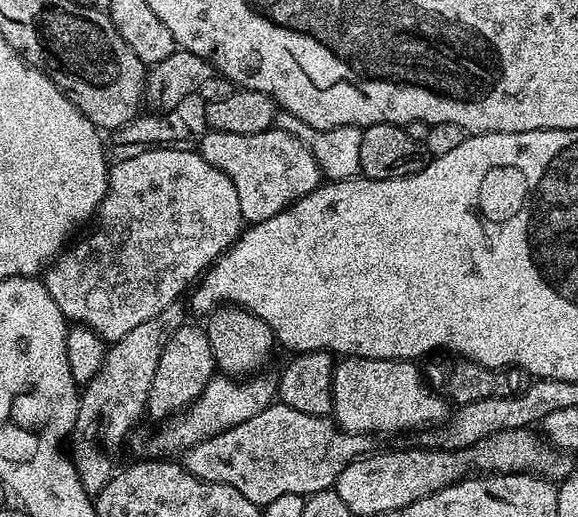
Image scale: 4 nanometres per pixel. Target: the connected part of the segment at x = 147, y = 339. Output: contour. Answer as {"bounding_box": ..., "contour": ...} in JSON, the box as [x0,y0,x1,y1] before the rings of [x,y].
{"bounding_box":[69,300,184,496],"contour":[[[179,300],[169,304],[169,308],[157,312],[157,316],[137,324],[137,328],[121,336],[121,340],[110,343],[102,355],[98,372],[86,379],[82,387],[75,426],[69,435],[70,445],[72,442],[75,447],[70,447],[69,457],[77,468],[81,484],[92,496],[103,490],[116,474],[115,457],[127,433],[147,409],[147,397],[151,395],[153,375],[157,372],[161,352],[165,344],[169,344],[169,336],[173,336],[178,326],[184,325],[182,304]]]}

